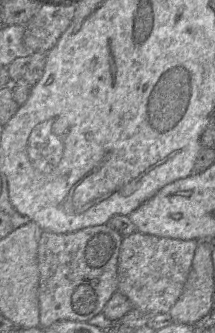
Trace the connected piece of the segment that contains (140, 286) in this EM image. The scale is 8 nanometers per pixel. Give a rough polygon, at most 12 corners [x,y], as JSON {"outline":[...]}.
{"outline":[[123,237],[117,291],[169,313],[199,242]]}

